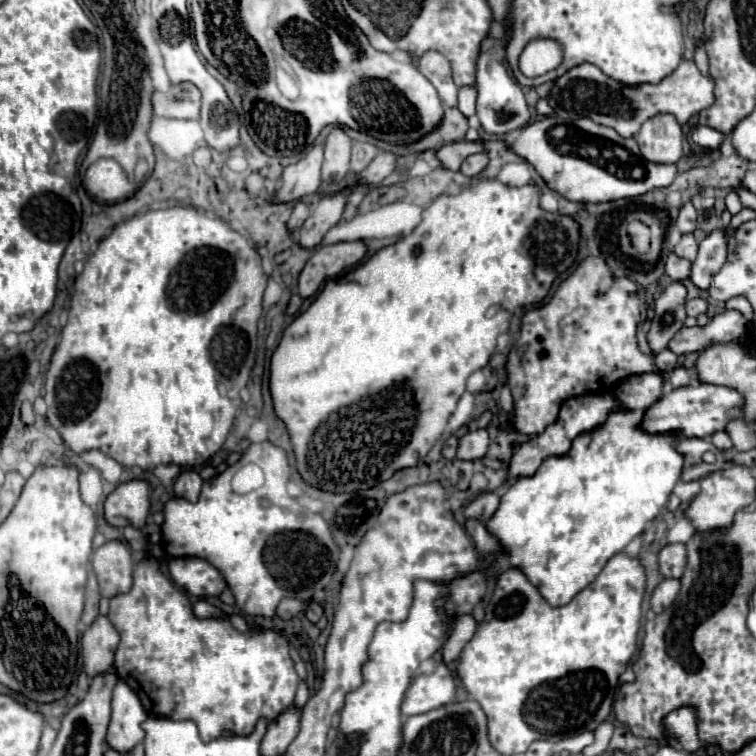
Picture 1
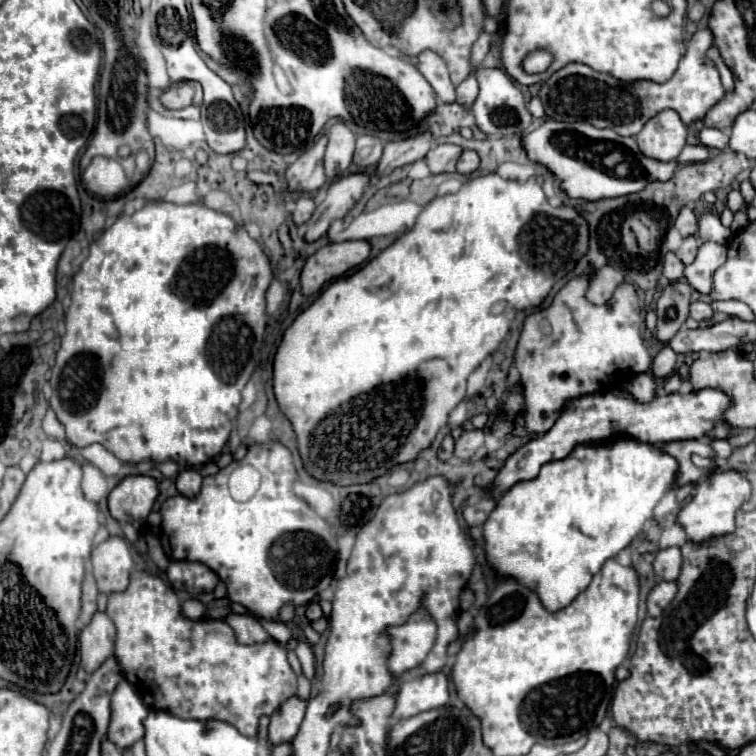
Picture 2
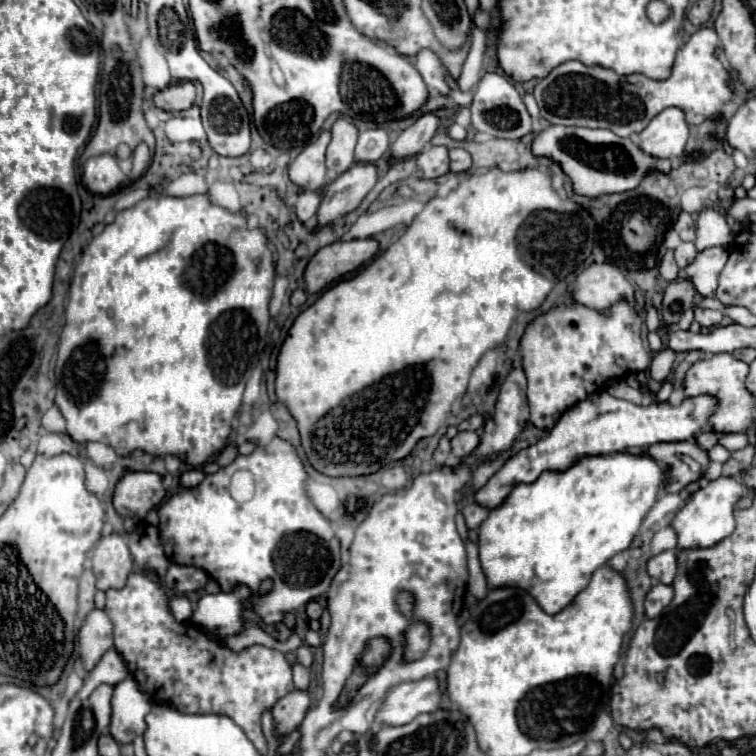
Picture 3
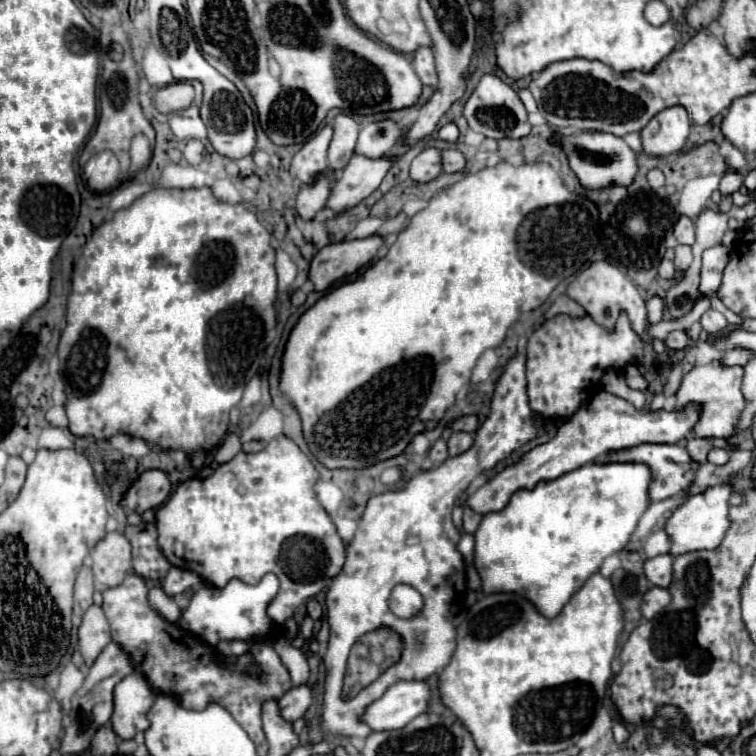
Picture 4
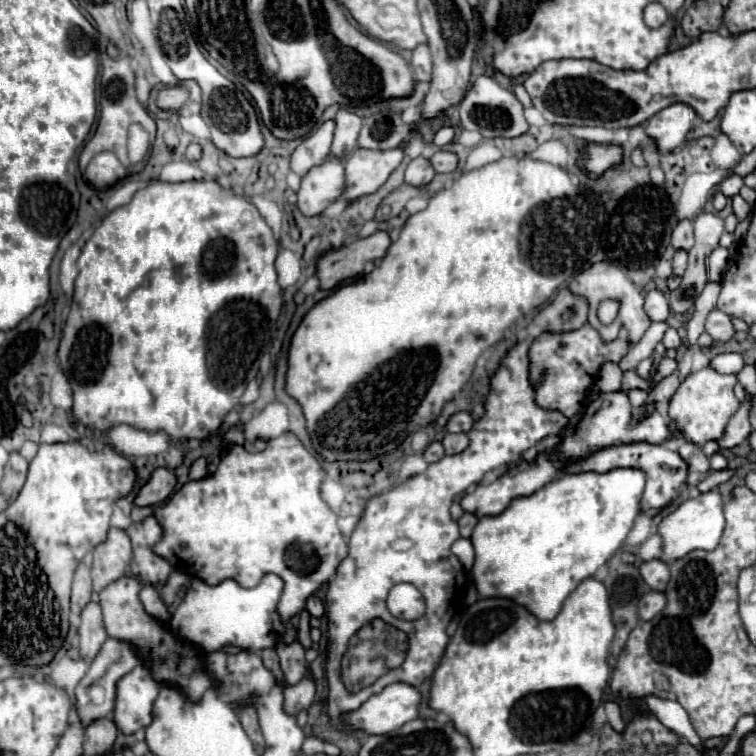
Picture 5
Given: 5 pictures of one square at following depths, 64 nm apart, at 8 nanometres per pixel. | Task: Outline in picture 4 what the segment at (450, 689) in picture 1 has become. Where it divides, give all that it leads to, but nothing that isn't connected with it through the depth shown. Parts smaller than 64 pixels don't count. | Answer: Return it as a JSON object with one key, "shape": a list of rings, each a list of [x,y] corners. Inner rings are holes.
{"shape":[[[400,680],[398,684],[392,684],[382,698],[368,704],[360,720],[374,732],[398,730],[426,712],[428,698],[430,690],[424,682]]]}

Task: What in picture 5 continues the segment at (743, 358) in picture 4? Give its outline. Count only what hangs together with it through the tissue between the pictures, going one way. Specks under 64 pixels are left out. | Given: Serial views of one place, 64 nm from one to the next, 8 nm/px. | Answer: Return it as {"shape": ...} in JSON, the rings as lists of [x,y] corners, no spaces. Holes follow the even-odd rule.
{"shape":[[[718,354],[712,358],[710,366],[716,370],[716,372],[724,372],[724,374],[738,374],[742,368],[744,368],[744,360],[740,354]]]}

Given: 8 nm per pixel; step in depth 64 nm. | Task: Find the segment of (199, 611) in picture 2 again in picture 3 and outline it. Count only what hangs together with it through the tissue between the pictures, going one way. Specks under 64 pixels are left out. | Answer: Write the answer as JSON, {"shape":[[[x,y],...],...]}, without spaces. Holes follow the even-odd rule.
{"shape":[[[170,596],[170,612],[178,622],[184,622],[192,614],[192,604],[184,596]]]}

